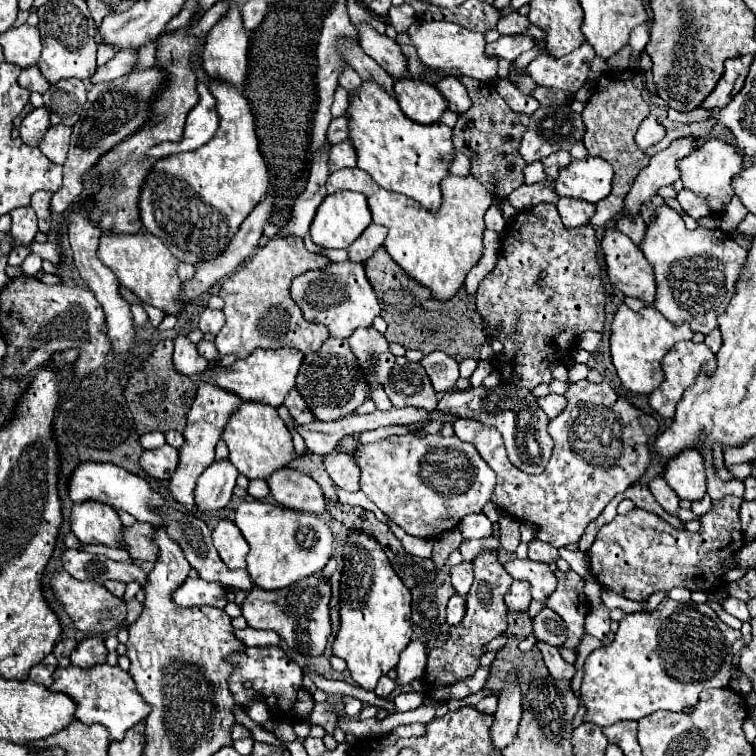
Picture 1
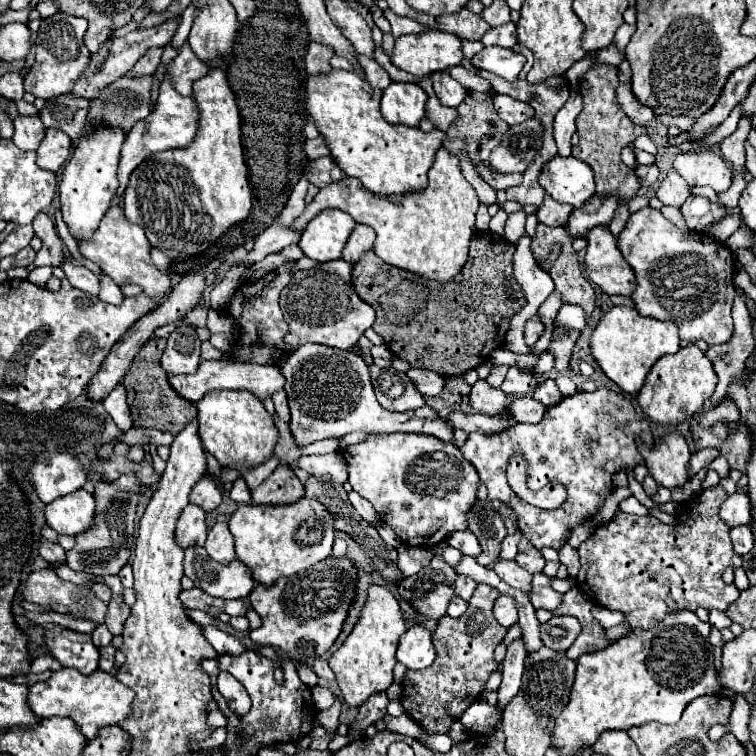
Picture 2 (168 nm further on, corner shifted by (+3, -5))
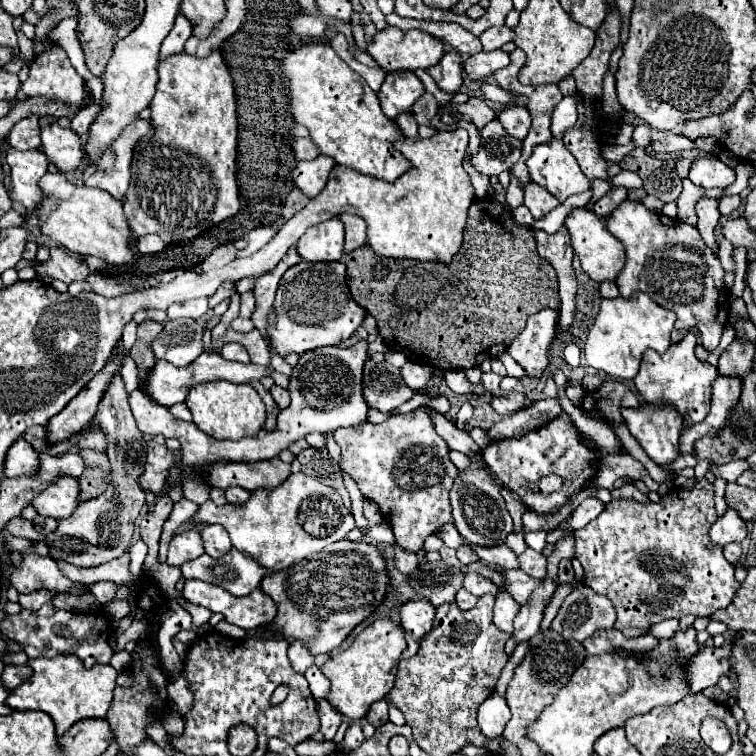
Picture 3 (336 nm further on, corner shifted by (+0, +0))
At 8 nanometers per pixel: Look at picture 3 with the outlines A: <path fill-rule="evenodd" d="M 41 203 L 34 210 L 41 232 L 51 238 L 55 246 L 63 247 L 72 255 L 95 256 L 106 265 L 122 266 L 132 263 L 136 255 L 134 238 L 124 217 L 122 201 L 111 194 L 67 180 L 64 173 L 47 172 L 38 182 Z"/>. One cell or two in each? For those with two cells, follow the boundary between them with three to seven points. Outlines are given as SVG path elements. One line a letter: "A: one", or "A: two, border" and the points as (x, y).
A: one

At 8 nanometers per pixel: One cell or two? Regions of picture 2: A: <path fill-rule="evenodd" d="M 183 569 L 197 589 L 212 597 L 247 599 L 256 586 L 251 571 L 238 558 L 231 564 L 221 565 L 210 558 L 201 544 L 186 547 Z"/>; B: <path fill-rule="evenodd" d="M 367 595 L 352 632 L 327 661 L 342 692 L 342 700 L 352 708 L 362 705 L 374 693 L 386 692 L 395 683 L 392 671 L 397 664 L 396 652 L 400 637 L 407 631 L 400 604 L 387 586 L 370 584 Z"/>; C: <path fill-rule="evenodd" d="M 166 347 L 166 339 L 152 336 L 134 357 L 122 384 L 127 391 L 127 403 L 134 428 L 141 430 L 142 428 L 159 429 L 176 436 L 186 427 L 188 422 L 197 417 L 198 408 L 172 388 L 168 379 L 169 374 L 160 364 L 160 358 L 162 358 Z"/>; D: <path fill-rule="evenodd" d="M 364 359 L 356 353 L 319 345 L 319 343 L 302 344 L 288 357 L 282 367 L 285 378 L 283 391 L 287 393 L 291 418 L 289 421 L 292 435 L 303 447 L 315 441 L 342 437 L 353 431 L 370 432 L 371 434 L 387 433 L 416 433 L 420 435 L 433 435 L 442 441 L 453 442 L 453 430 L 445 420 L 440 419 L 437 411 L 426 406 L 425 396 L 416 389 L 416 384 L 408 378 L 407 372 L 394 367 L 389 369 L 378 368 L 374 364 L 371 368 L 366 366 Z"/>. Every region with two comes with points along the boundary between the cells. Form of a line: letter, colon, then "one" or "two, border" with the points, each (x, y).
A: one
B: one
C: one
D: two, border (369, 368), (373, 393), (377, 402), (383, 408), (403, 412), (425, 406)

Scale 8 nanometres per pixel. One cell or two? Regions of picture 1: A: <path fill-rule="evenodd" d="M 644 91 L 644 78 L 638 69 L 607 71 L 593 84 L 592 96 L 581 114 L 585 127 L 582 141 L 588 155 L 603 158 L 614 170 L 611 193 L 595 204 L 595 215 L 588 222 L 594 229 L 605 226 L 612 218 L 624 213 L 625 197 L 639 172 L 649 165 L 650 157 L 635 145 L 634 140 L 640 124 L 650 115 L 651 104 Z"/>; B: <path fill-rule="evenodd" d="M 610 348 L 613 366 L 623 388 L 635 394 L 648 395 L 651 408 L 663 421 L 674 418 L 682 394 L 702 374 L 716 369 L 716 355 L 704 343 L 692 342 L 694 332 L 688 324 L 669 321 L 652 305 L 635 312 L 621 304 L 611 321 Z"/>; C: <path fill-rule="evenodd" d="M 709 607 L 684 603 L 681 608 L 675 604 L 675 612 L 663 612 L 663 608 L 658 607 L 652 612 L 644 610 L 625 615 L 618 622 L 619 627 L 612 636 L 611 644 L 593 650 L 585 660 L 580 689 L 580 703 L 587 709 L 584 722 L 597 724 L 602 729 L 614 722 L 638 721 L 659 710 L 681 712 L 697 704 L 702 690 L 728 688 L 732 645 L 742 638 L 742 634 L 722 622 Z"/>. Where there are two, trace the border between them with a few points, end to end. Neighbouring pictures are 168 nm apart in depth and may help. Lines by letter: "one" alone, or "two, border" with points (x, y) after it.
A: one
B: two, border (690, 340), (680, 340), (661, 359), (663, 378), (660, 384), (648, 395)
C: one

